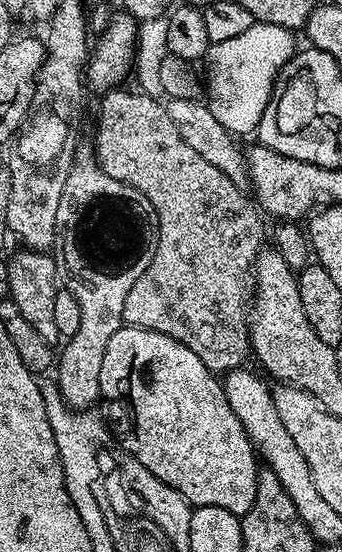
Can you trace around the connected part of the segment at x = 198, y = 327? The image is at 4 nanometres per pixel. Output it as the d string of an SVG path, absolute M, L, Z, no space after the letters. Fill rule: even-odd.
M114 88L100 95L95 157L107 176L134 186L151 200L159 220L159 232L155 256L151 264L147 264L147 272L143 272L143 276L131 284L131 292L127 292L123 323L179 340L179 344L191 348L211 371L244 367L245 357L251 354L249 317L255 297L255 267L257 256L266 245L262 211L242 187L227 180L215 164L203 160L199 152L191 149L191 144L179 136L179 128L171 124L171 116L167 116L160 101L157 103L149 94L132 94L125 89Z

